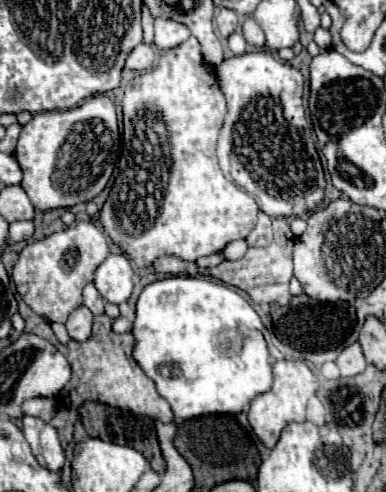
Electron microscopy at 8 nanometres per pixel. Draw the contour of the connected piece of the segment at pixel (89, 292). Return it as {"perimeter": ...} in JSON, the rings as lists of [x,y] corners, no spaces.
{"perimeter":[[[89,283],[85,286],[82,295],[83,304],[89,308],[94,315],[104,313],[105,302],[93,283]]]}

